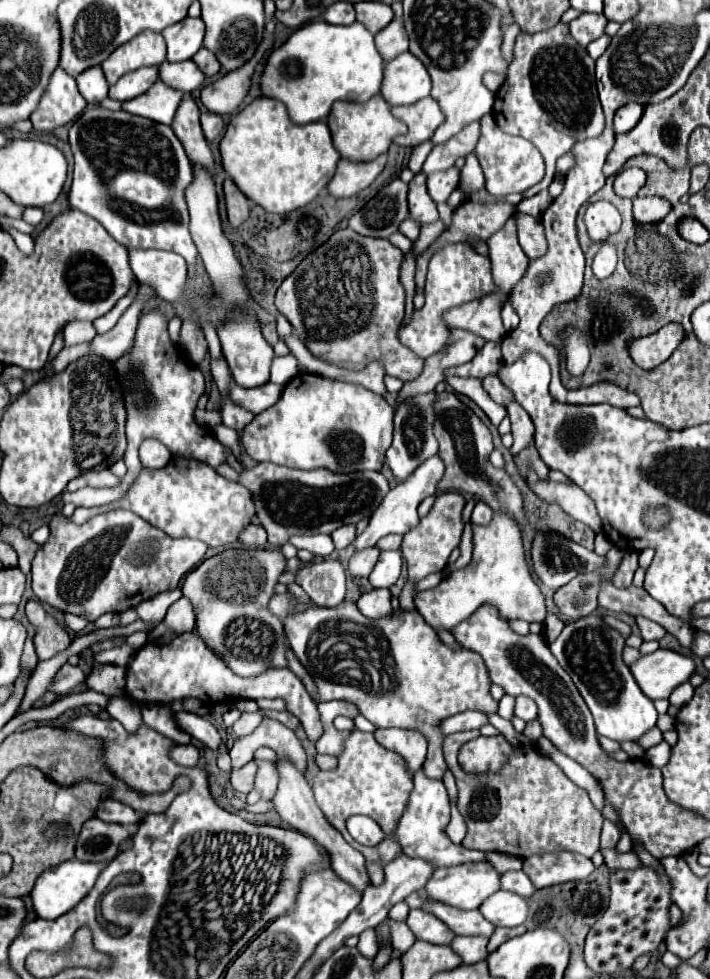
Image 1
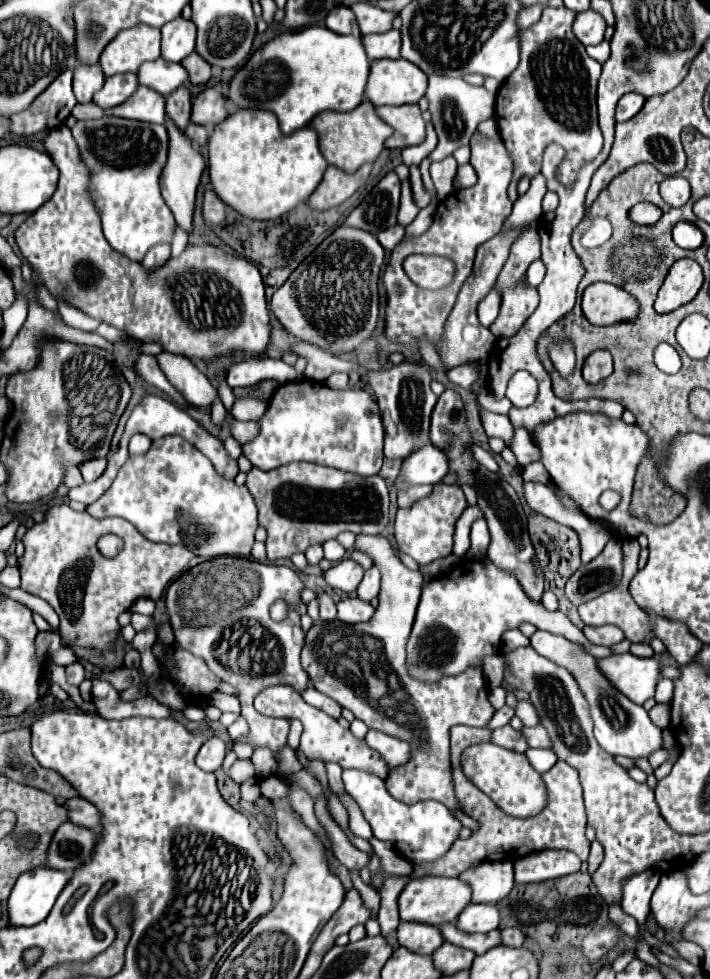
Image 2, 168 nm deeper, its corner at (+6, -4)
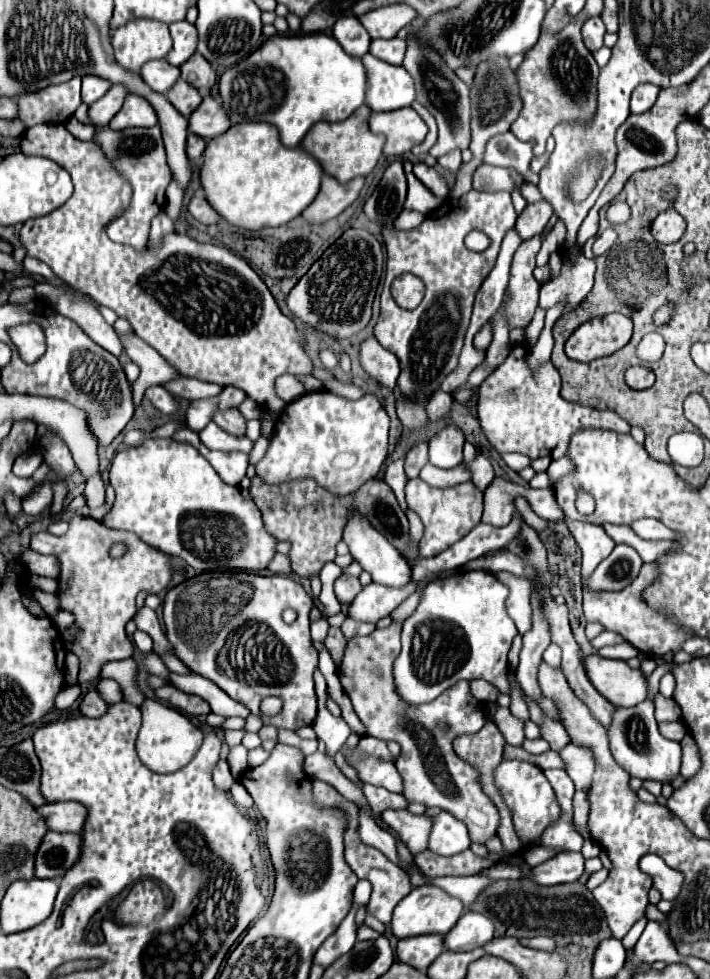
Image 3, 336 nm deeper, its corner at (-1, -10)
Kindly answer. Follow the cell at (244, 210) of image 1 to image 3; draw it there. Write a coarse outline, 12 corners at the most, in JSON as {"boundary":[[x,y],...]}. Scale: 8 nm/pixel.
{"boundary":[[203,190],[189,202],[189,214],[201,224],[217,224],[219,214]]}

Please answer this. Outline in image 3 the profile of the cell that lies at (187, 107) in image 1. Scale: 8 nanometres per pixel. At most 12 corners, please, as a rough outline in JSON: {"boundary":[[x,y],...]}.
{"boundary":[[185,80],[167,92],[169,100],[185,118],[199,106],[201,94]]}

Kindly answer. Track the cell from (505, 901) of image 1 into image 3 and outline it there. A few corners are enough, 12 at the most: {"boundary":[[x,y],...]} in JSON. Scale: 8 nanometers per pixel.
{"boundary":[[465,912],[443,936],[445,950],[467,952],[493,938],[493,922]]}

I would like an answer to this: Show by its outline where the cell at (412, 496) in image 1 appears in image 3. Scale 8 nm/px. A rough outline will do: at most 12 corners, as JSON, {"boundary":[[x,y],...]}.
{"boundary":[[447,424],[429,442],[429,462],[461,464],[465,436]]}

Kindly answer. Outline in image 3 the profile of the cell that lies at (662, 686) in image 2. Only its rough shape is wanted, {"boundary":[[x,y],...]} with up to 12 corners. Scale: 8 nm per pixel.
{"boundary":[[671,672],[661,678],[659,692],[671,698],[675,678]]}

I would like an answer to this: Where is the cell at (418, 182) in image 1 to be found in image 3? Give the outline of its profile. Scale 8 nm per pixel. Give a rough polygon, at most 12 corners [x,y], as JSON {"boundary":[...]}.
{"boundary":[[417,162],[415,174],[439,198],[449,196],[449,186],[435,168]]}

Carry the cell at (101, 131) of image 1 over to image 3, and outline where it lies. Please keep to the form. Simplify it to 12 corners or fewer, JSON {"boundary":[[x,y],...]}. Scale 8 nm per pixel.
{"boundary":[[159,126],[93,138],[133,186],[113,242],[145,250],[171,170]]}

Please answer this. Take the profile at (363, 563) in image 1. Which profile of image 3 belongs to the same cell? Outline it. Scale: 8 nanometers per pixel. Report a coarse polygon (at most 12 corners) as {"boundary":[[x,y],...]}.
{"boundary":[[343,574],[335,580],[335,596],[351,604],[361,584],[355,576]]}

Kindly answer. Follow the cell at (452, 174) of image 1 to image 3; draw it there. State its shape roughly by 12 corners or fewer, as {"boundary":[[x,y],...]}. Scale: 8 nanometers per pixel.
{"boundary":[[451,150],[437,160],[449,170],[459,170],[461,150]]}

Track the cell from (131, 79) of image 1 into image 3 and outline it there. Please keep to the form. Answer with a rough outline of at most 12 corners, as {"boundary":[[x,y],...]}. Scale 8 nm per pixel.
{"boundary":[[115,84],[89,106],[89,120],[105,128],[121,110],[127,90]]}

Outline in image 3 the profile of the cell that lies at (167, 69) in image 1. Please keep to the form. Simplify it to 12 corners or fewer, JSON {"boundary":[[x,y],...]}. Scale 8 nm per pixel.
{"boundary":[[167,60],[141,66],[143,80],[165,94],[179,78]]}

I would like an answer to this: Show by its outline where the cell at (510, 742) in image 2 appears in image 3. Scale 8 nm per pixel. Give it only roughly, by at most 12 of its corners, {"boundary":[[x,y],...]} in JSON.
{"boundary":[[525,740],[523,748],[531,754],[543,754],[549,750],[549,742]]}

